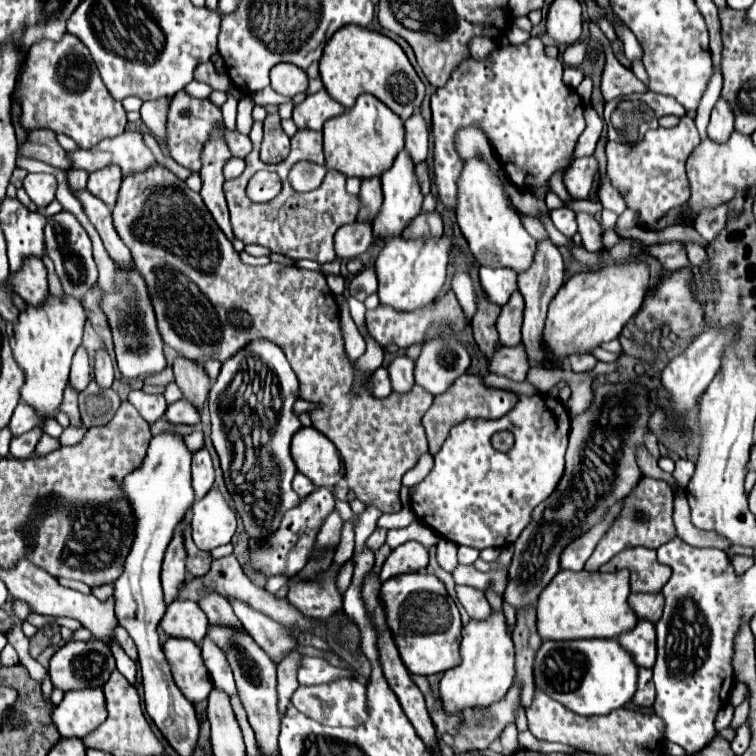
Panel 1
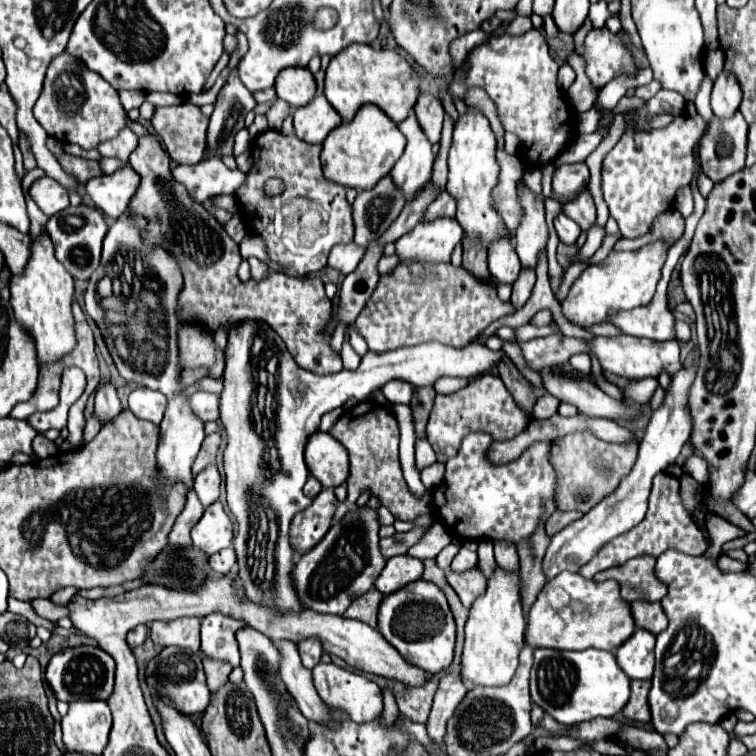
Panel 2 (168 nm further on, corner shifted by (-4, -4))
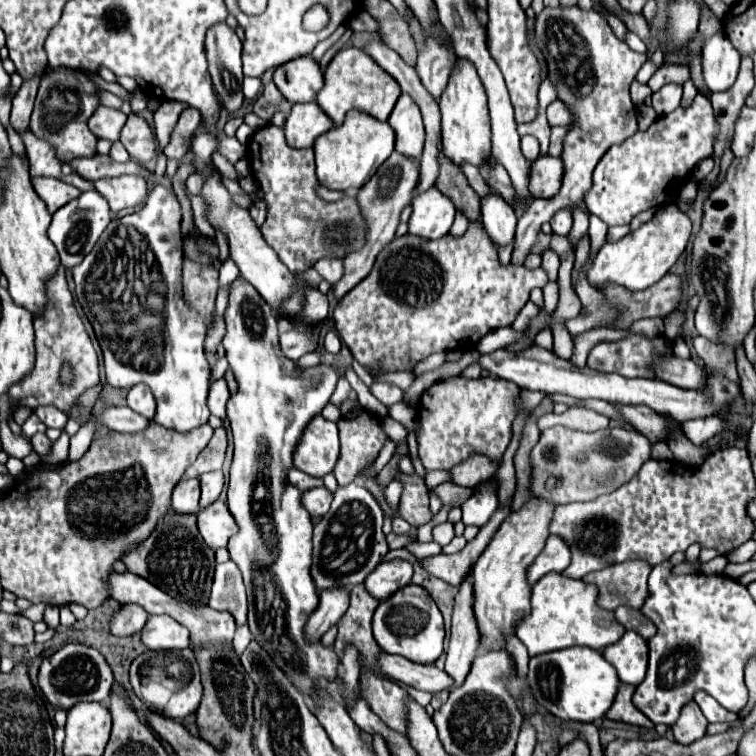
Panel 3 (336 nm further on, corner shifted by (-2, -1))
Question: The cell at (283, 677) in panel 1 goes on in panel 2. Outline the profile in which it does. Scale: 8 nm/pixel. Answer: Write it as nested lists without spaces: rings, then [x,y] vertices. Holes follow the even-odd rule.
[[[308,638],[308,640],[298,644],[298,652],[300,652],[302,664],[306,668],[314,668],[320,662],[320,656],[322,656],[324,650],[322,650],[320,642],[316,642],[316,638]]]

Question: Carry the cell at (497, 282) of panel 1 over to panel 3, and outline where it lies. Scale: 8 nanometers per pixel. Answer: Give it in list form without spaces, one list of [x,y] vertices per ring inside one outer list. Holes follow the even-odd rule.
[[[498,195],[482,199],[482,225],[494,247],[506,247],[514,241],[516,215],[512,207]]]

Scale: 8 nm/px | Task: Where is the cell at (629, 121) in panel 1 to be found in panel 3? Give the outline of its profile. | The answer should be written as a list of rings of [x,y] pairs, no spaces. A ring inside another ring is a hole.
[[[676,83],[664,85],[660,91],[652,93],[652,105],[660,117],[678,109],[680,99],[682,99],[682,85],[676,85]]]

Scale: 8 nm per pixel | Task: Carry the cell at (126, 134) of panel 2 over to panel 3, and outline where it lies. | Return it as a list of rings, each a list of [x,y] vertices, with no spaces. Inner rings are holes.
[[[98,107],[98,111],[90,117],[88,127],[98,139],[108,139],[112,143],[120,141],[120,131],[126,123],[126,115],[122,111],[110,111],[108,107]]]

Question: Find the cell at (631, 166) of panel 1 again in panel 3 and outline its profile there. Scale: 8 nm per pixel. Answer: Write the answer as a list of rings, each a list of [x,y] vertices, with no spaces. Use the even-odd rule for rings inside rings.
[[[696,95],[690,107],[686,109],[678,107],[678,111],[658,117],[646,131],[636,131],[624,143],[612,145],[604,153],[604,157],[598,161],[594,169],[594,185],[590,193],[586,193],[586,199],[584,199],[586,209],[608,225],[630,225],[632,217],[636,217],[638,213],[654,205],[664,205],[664,203],[674,201],[678,187],[682,187],[682,179],[688,179],[692,175],[698,161],[712,155],[714,135],[716,135],[716,119],[712,113],[710,99],[704,95]]]

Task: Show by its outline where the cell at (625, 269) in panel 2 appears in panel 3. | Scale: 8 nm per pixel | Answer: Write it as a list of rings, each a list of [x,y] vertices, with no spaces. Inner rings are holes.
[[[670,205],[664,211],[656,213],[638,231],[628,233],[624,239],[616,243],[604,243],[604,247],[594,257],[590,269],[586,271],[588,283],[594,289],[602,289],[604,285],[614,283],[630,291],[644,291],[650,285],[658,283],[676,263],[676,259],[682,255],[682,251],[688,245],[690,233],[692,233],[692,223],[686,217],[686,213],[680,211],[676,205]]]

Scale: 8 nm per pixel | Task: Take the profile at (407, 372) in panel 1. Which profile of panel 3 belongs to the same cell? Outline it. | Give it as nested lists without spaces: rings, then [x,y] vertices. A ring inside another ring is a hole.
[[[374,383],[370,387],[370,393],[384,405],[394,405],[404,399],[402,389],[398,389],[396,385],[390,385],[390,383]]]

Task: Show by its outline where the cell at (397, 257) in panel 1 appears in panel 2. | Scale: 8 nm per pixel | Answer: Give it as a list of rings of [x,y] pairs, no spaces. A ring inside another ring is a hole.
[[[456,218],[418,222],[410,234],[398,238],[396,254],[400,260],[450,262],[450,254],[460,240],[462,230]]]

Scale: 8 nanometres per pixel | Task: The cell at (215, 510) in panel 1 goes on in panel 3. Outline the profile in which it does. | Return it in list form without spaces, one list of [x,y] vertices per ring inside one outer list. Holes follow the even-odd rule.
[[[216,501],[210,507],[202,509],[196,515],[196,519],[198,519],[198,531],[202,539],[214,551],[220,547],[226,547],[228,539],[238,531],[234,517],[230,515],[228,507],[222,501]]]

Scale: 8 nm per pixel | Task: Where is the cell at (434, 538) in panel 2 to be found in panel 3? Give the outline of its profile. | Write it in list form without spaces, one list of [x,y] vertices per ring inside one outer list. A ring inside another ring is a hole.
[[[448,521],[446,523],[440,523],[440,525],[436,525],[432,529],[432,539],[436,543],[440,543],[442,547],[448,545],[452,541],[452,537],[454,537],[454,529],[452,529],[452,523],[448,523]]]

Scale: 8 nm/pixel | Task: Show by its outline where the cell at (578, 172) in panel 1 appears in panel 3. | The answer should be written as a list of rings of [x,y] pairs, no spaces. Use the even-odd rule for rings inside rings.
[[[540,157],[534,161],[534,175],[530,177],[530,191],[534,197],[554,197],[562,187],[564,163],[558,157]]]

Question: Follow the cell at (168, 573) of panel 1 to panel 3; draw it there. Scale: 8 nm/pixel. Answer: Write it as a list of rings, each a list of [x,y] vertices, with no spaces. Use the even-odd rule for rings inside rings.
[[[182,479],[172,495],[172,509],[180,515],[196,515],[200,511],[198,479]]]

